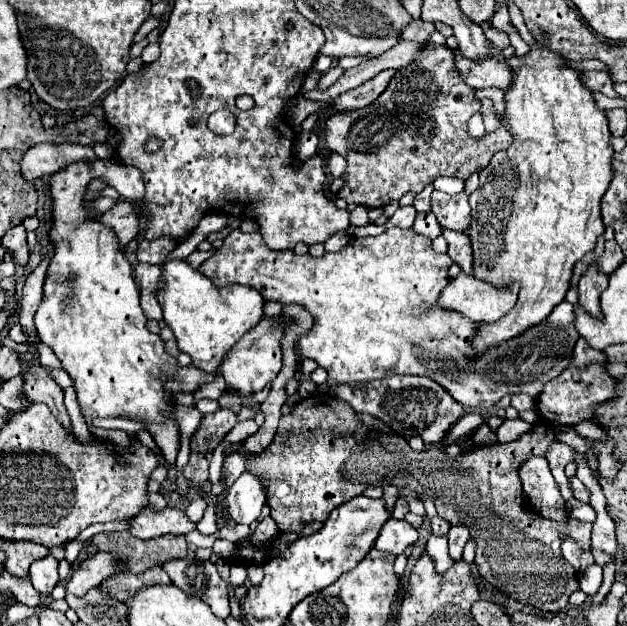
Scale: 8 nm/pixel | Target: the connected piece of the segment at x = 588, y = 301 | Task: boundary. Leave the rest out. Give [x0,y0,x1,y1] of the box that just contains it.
[578,264,608,316]

